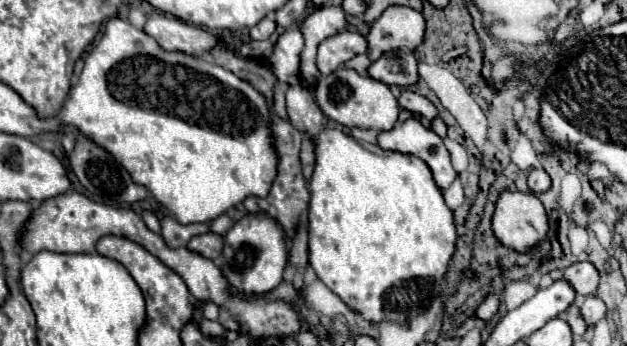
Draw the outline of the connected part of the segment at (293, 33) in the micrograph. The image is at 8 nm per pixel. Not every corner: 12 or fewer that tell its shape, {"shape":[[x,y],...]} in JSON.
{"shape":[[298,19],[286,29],[270,57],[282,83],[300,83],[304,37]]}

